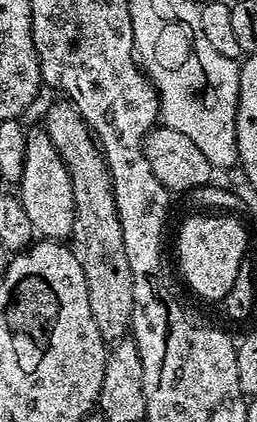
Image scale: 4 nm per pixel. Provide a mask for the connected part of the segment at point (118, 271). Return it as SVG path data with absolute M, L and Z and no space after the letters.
M65 101L60 102L50 107L43 130L49 135L53 147L57 147L73 183L73 203L80 245L77 256L81 271L85 271L89 311L93 311L93 323L97 323L97 331L101 331L104 342L114 343L124 340L131 328L137 278L129 267L129 255L125 255L125 235L121 235L121 219L103 150L99 148L95 134L74 106Z

